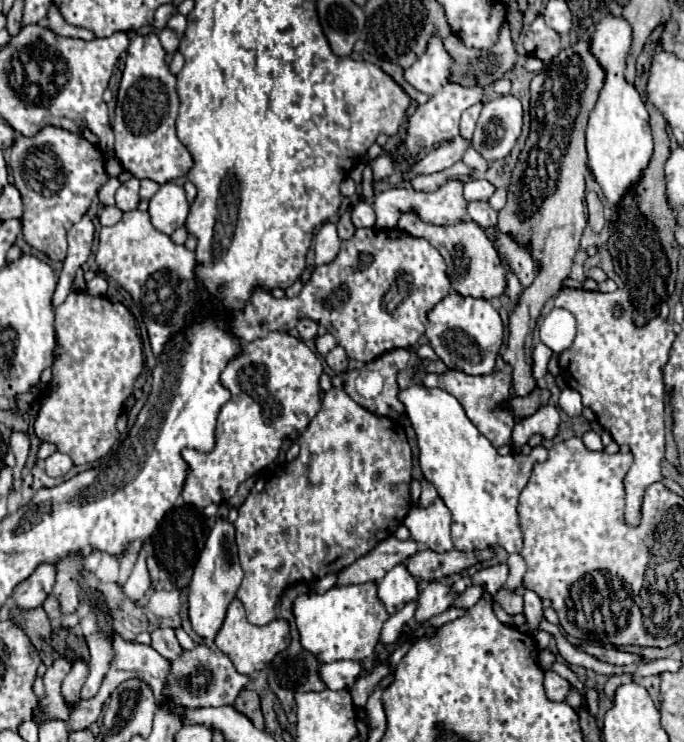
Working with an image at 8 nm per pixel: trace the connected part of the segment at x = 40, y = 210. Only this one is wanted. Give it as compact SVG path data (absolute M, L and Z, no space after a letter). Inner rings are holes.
M44 127L34 137L20 135L16 139L8 165L24 205L20 221L26 243L46 253L50 261L64 261L68 229L86 215L100 185L110 179L102 151L88 143L80 133L62 127Z

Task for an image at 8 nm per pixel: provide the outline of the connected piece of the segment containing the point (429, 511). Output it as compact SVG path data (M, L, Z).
M436 497L428 507L412 507L404 519L404 525L410 529L410 537L416 543L422 543L436 553L446 553L452 549L450 511L440 497Z

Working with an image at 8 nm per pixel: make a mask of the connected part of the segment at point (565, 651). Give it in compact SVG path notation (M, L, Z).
M546 619L542 621L540 627L542 627L542 631L548 631L550 635L554 635L556 645L558 645L558 653L566 659L566 663L570 663L570 665L580 665L580 667L584 667L584 669L592 669L594 673L602 673L602 675L608 675L608 677L610 677L610 675L622 674L621 667L604 663L604 661L600 661L600 659L584 653L582 649L570 645L570 643L566 641L566 637L560 633L560 629L558 629L556 625L550 625Z

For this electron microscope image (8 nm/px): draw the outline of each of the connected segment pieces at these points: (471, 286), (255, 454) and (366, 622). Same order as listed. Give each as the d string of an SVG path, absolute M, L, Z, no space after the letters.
M402 213L398 221L398 229L412 235L412 237L422 237L434 245L440 255L446 261L448 267L448 279L452 291L456 291L462 297L480 297L480 299L494 299L500 297L508 285L508 271L504 269L492 241L486 237L484 229L476 225L474 221L462 221L458 225L446 225L446 227L436 227L430 223L420 221L418 215L414 213Z
M268 333L264 339L244 343L240 355L222 371L222 383L230 389L230 401L220 409L216 427L216 447L212 453L184 449L182 457L190 465L182 497L200 509L210 503L230 499L238 485L274 463L286 439L296 441L322 407L318 355L304 341L288 333Z
M362 583L332 587L324 595L300 595L294 601L294 617L302 635L302 647L314 653L320 663L332 663L340 659L362 661L372 657L388 613L376 595L376 583Z

